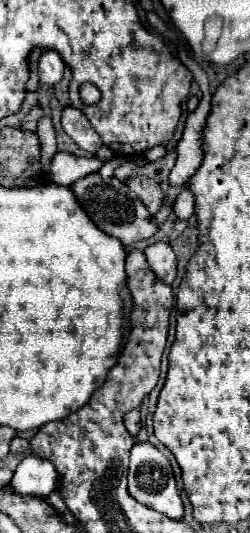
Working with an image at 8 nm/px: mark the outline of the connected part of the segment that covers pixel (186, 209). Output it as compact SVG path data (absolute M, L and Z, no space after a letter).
M183 189L175 201L175 215L179 219L187 219L193 215L193 211L195 211L195 197L189 189Z

